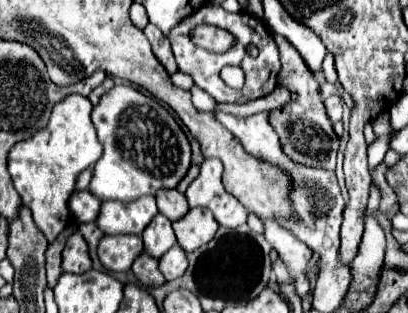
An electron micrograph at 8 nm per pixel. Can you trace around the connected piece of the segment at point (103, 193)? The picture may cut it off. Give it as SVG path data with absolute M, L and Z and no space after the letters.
M131 84L113 86L93 108L93 124L103 144L103 156L95 164L89 190L99 200L133 202L159 188L175 188L191 166L191 146L167 108L153 96L145 96Z

